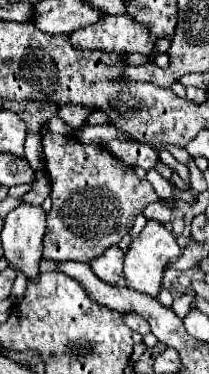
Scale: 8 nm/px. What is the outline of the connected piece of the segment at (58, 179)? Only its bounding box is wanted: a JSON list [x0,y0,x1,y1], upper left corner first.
[42,128,162,262]

